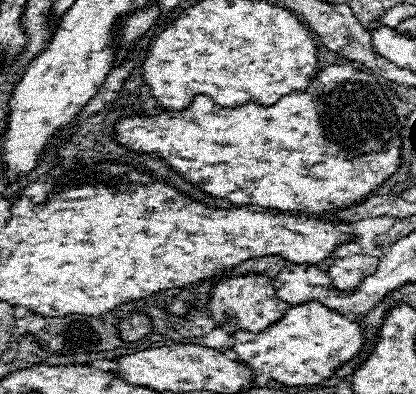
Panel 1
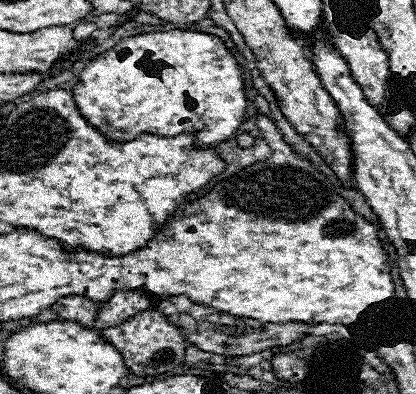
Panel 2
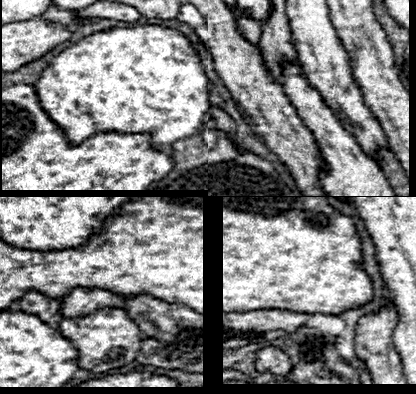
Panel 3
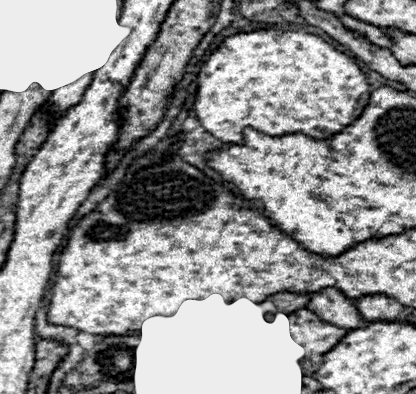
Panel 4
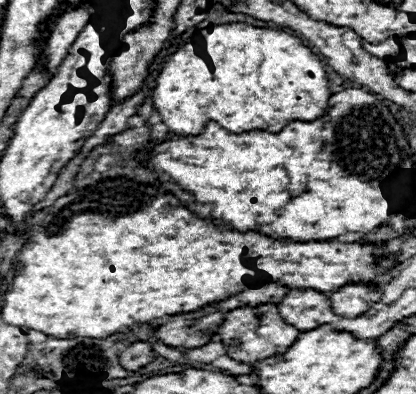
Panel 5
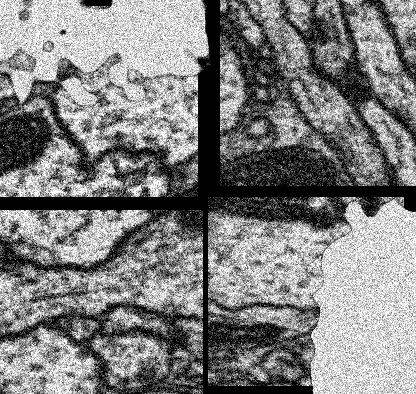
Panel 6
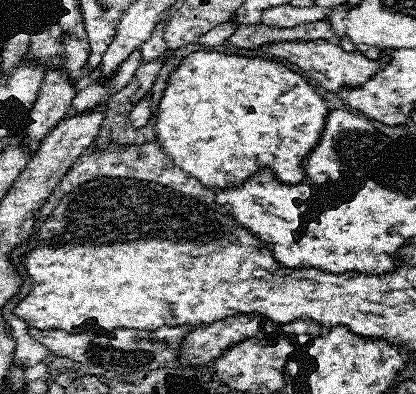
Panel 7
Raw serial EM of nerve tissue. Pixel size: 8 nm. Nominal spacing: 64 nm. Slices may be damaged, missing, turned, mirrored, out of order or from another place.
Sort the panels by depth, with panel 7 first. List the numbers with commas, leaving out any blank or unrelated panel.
7, 6, 3, 2, 4, 5, 1

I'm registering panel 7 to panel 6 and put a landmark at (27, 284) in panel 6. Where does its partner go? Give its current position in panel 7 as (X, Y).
(352, 289)

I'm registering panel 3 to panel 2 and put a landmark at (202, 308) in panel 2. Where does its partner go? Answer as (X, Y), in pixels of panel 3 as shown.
(162, 303)

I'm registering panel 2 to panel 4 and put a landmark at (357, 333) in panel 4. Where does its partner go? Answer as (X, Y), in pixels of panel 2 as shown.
(94, 333)

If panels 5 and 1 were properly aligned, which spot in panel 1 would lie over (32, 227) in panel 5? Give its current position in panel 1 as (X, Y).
(25, 203)

